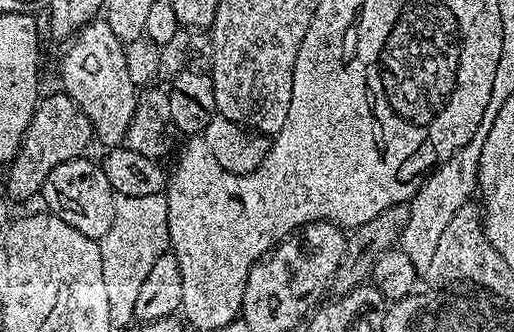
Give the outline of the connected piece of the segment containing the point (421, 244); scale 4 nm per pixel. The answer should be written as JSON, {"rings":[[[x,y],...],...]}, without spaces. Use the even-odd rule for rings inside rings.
{"rings":[[[486,128],[478,130],[476,136],[472,136],[472,140],[464,144],[464,148],[460,148],[460,152],[456,152],[442,166],[435,168],[408,203],[410,211],[408,222],[403,226],[401,233],[400,248],[420,272],[425,271],[432,256],[436,256],[436,244],[440,244],[440,235],[444,232],[444,228],[448,228],[448,224],[452,224],[460,208],[471,201],[470,193],[475,193],[478,161],[484,148],[484,140],[488,140]]]}

